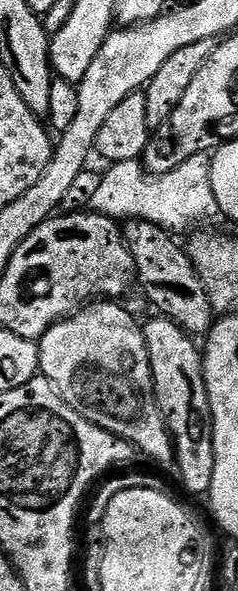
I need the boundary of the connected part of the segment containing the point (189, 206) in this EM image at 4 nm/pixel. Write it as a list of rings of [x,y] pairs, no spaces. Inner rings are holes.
[[[209,152],[192,155],[176,170],[159,174],[153,179],[140,159],[113,162],[107,169],[103,172],[99,190],[94,198],[89,199],[87,210],[91,213],[100,213],[117,221],[152,222],[174,235],[191,230],[195,222],[219,214],[216,195],[212,190]]]

